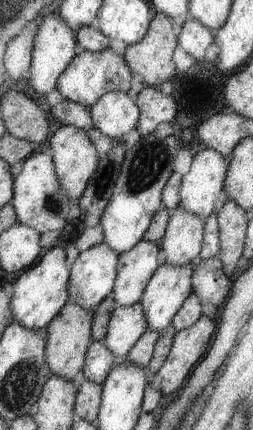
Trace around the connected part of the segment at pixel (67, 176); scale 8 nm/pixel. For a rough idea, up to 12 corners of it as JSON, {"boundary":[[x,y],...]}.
{"boundary":[[73,125],[49,144],[58,181],[77,203],[101,158],[89,132]]}

